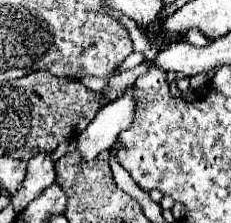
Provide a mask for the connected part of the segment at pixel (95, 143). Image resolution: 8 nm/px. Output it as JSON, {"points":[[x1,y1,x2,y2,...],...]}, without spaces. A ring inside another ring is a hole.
{"points":[[130,86,124,90,124,94,120,94,120,98,100,108,96,118,78,136,76,148,80,150,82,158,92,160,102,150,110,150,120,130,130,128,134,112,136,112,136,98,134,98,134,86]]}

